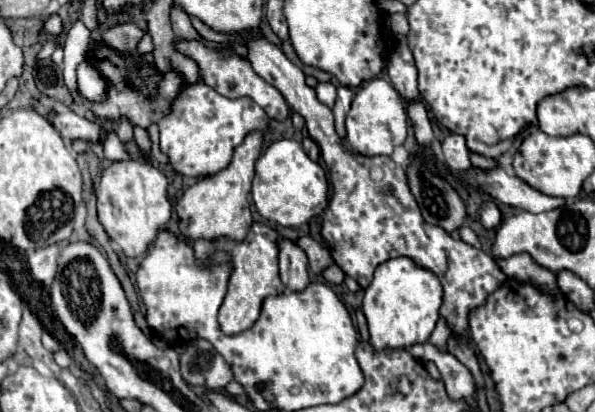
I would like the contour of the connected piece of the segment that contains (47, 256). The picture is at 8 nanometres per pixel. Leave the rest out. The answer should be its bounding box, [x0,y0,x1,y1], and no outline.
[27,244,59,286]

